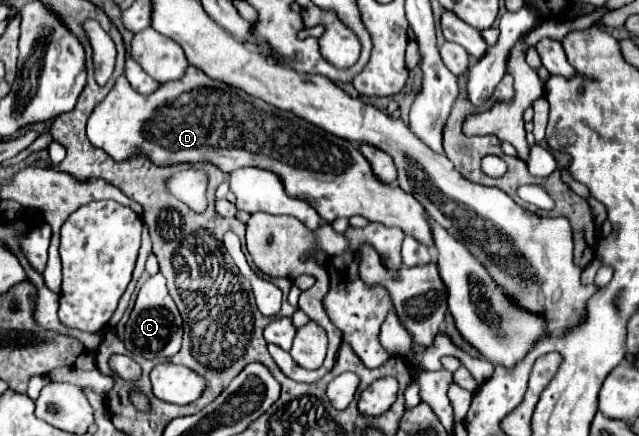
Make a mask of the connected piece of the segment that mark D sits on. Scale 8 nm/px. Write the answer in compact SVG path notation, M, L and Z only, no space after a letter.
M189 67L183 79L163 83L151 95L137 95L121 75L109 95L93 109L87 137L115 161L127 161L141 153L155 165L207 161L223 173L239 167L261 167L279 175L287 195L307 201L327 223L337 217L361 215L385 227L399 227L419 243L433 245L423 205L397 185L381 183L367 159L349 141L211 79L197 67Z

